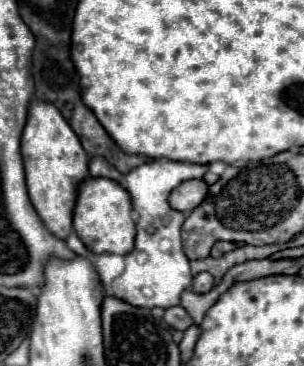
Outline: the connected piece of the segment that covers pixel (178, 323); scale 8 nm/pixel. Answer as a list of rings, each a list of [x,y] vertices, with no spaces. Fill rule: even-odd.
[[[172,306],[172,308],[168,308],[166,314],[164,314],[164,320],[166,320],[166,324],[172,326],[174,330],[182,330],[182,332],[194,324],[192,318],[188,316],[188,312],[186,312],[182,306]]]

